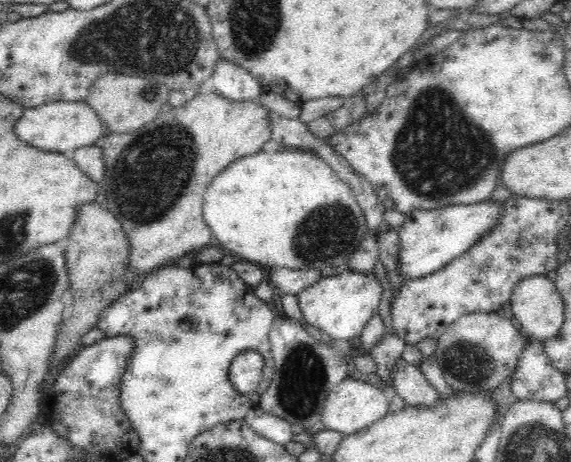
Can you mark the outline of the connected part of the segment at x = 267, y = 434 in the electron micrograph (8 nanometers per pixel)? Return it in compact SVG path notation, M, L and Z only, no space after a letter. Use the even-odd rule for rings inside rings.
M258 405L249 409L243 420L256 434L281 446L292 442L292 435L296 430L289 422L263 412L263 409L259 408Z

